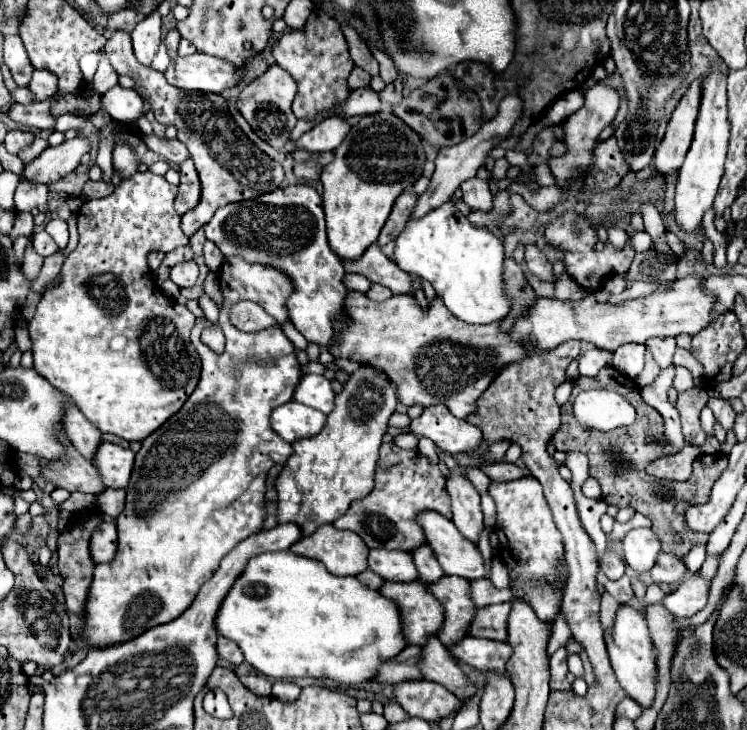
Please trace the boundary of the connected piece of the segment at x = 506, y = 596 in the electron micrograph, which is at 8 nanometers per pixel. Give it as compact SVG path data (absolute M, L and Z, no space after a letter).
M488 578L470 582L472 584L472 596L476 606L490 606L490 604L500 604L500 602L510 602L512 600L512 590L498 590Z

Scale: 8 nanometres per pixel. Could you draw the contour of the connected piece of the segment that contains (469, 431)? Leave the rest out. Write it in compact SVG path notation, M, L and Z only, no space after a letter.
M442 404L424 408L424 414L410 424L410 432L416 438L430 438L442 450L454 452L468 452L482 444L482 432L478 426L454 418L450 410Z

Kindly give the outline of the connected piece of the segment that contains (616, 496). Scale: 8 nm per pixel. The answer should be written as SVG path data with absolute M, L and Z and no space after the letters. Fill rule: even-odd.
M612 366L600 370L600 374L596 378L576 378L574 380L574 390L572 390L572 398L560 408L562 410L562 426L558 430L558 434L552 436L552 444L556 446L556 450L578 450L584 452L588 456L588 474L594 476L600 486L602 486L602 498L606 500L606 504L618 506L618 508L634 508L636 512L648 516L652 520L652 530L656 532L656 536L662 542L662 550L668 552L672 550L674 556L684 558L688 552L688 526L684 520L684 512L686 506L696 506L696 504L704 504L710 498L710 490L712 484L716 482L716 478L722 474L722 470L726 470L728 466L728 456L724 452L716 452L716 454L700 454L694 464L692 464L692 476L686 482L674 482L674 480L660 480L654 476L648 476L644 470L650 462L662 458L664 454L672 454L672 448L664 436L664 420L662 416L648 406L642 398L640 398L640 388L634 380L626 378L622 372L614 370ZM580 386L588 386L588 388L606 388L606 390L614 390L620 396L624 396L634 408L636 408L636 422L632 426L620 426L608 432L600 432L600 430L584 430L578 420L574 418L572 412L572 400L578 396ZM676 534L682 538L682 544L676 546L674 538Z

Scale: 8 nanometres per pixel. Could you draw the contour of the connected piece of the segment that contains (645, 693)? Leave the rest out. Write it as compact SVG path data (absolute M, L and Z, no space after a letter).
M622 604L616 612L616 626L614 626L614 636L606 634L606 646L610 654L610 664L614 668L614 674L618 678L618 684L622 690L636 700L642 708L650 708L656 696L656 656L654 656L654 642L650 638L646 618L642 612Z

